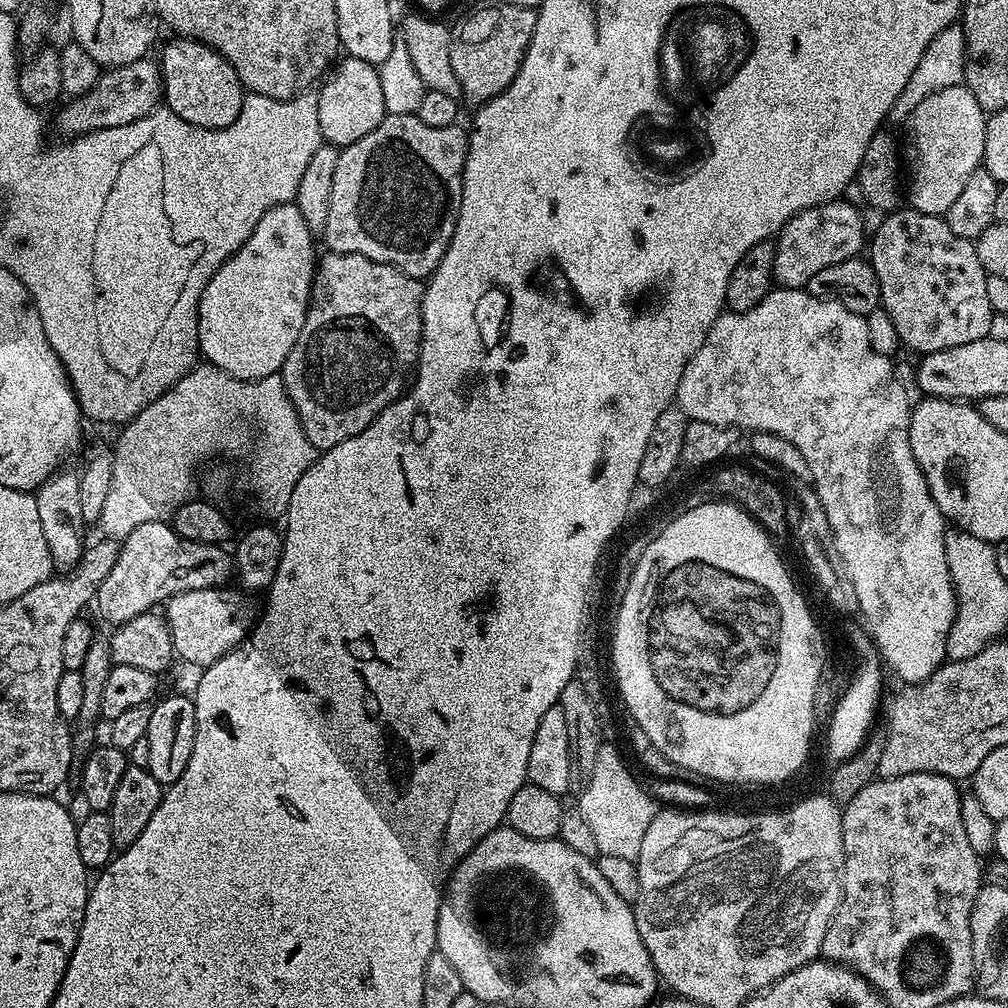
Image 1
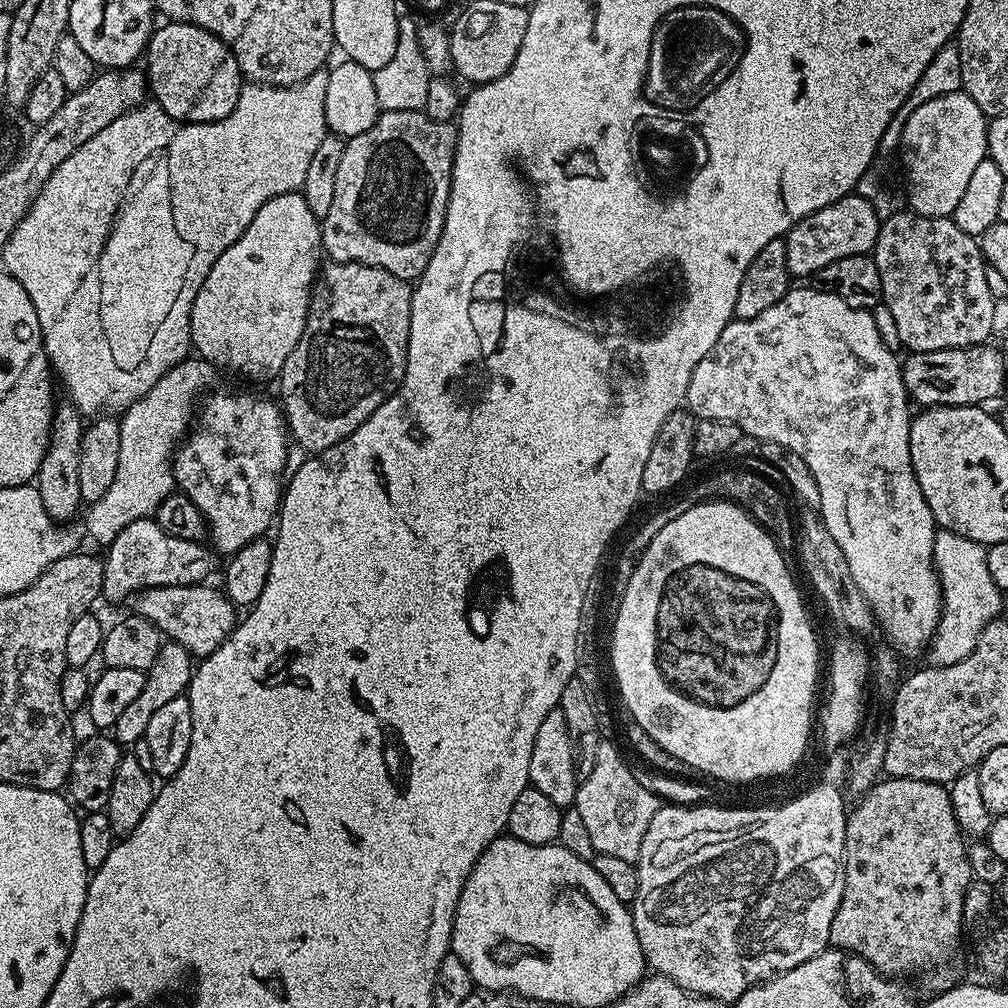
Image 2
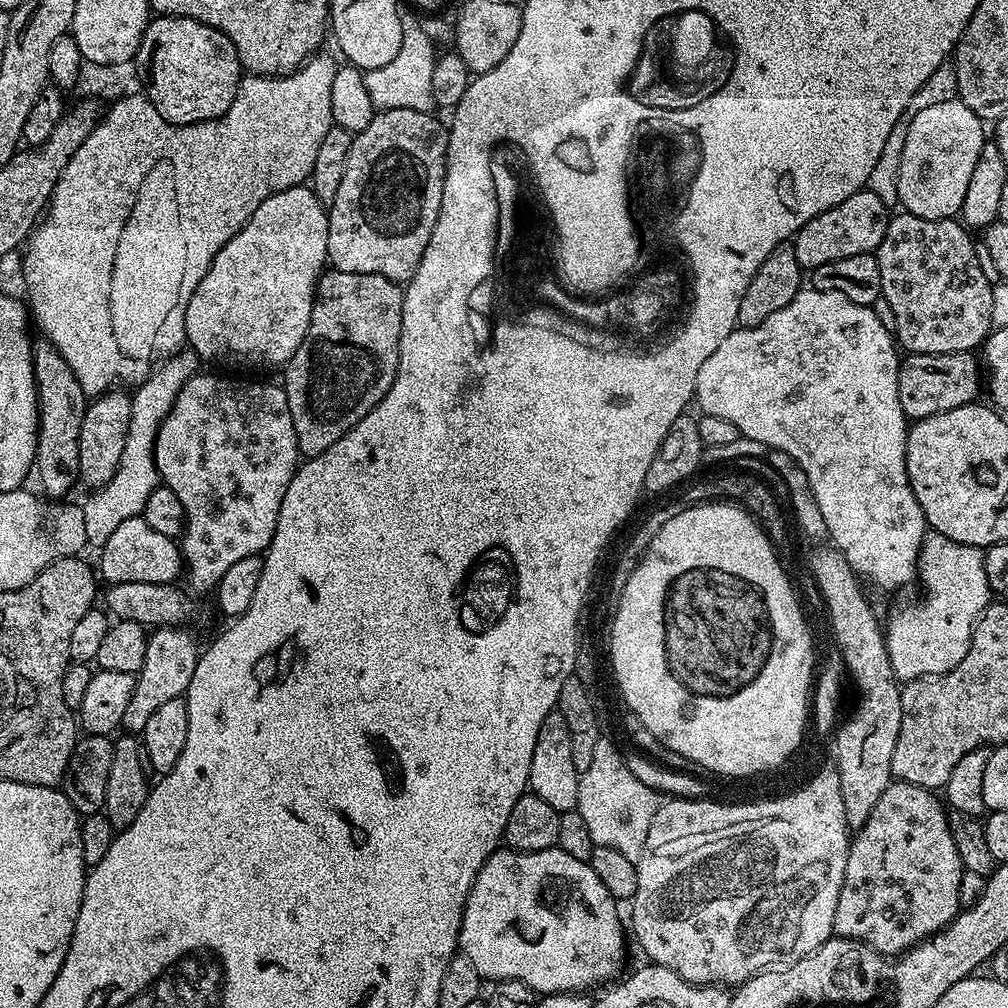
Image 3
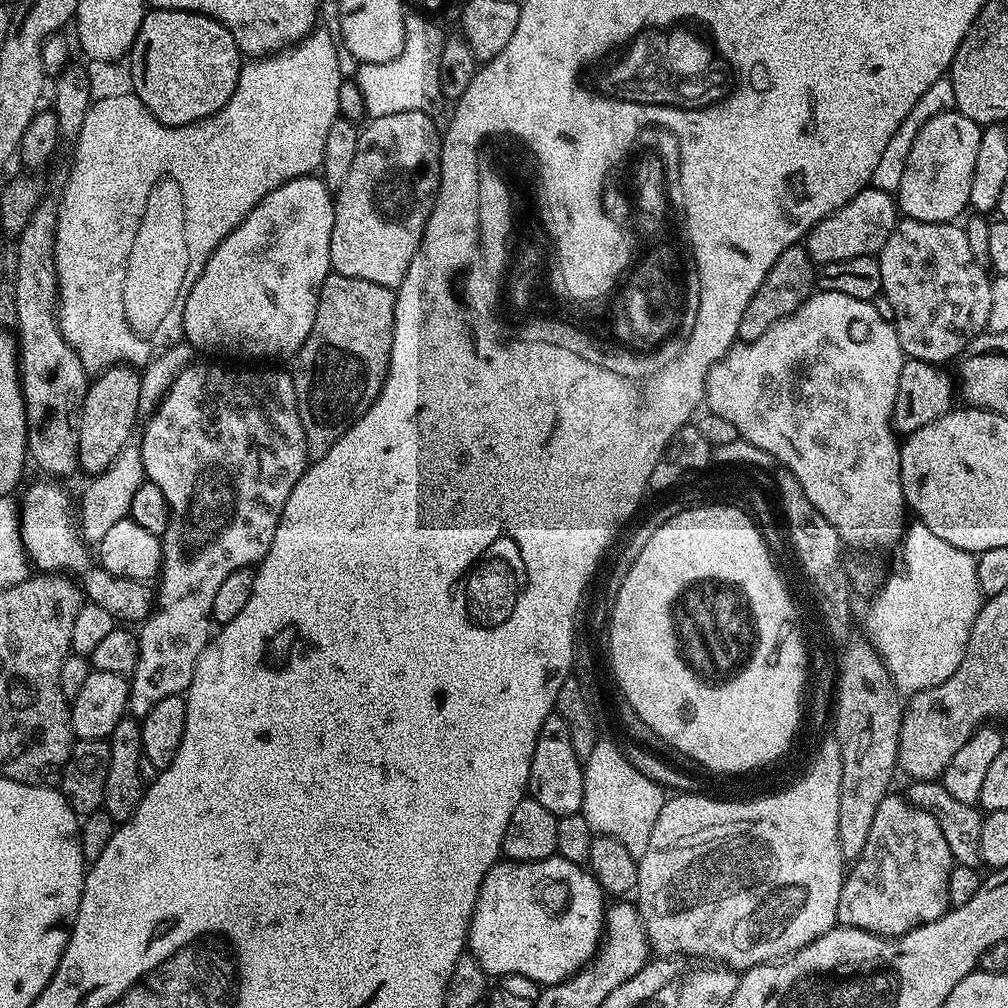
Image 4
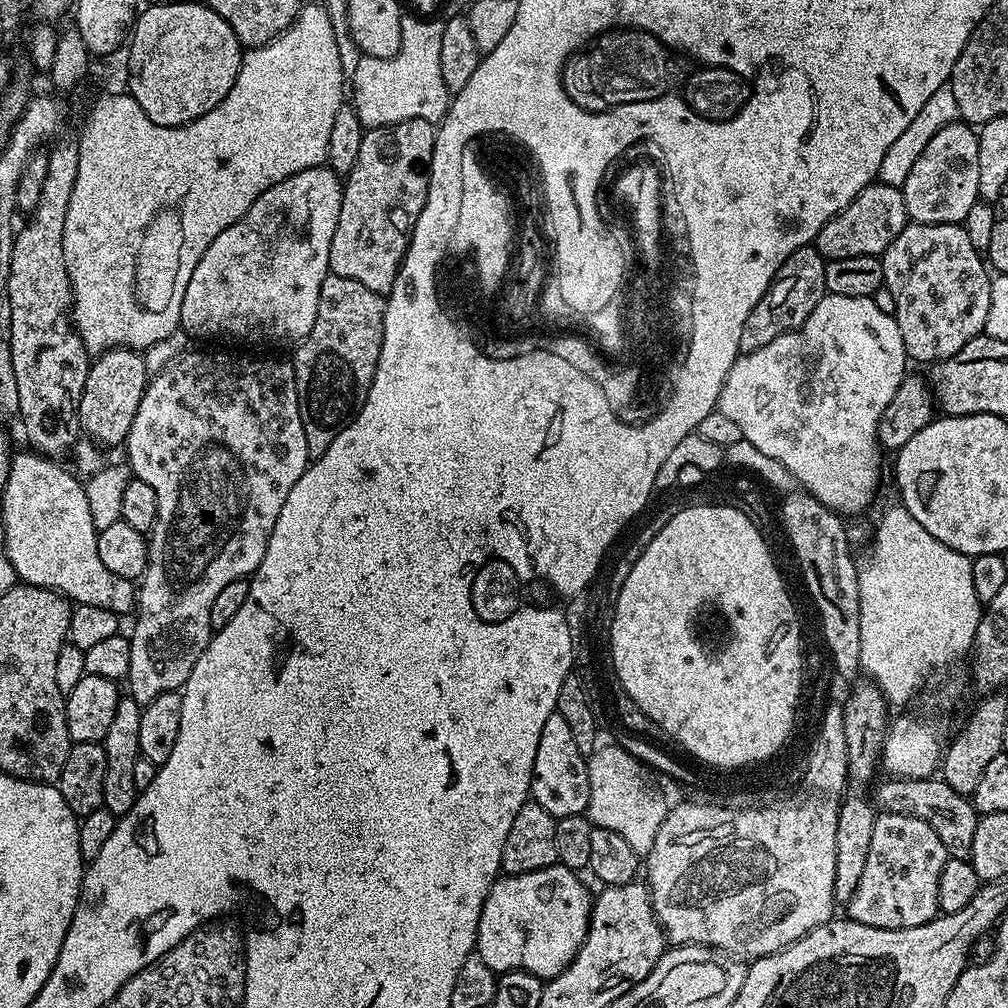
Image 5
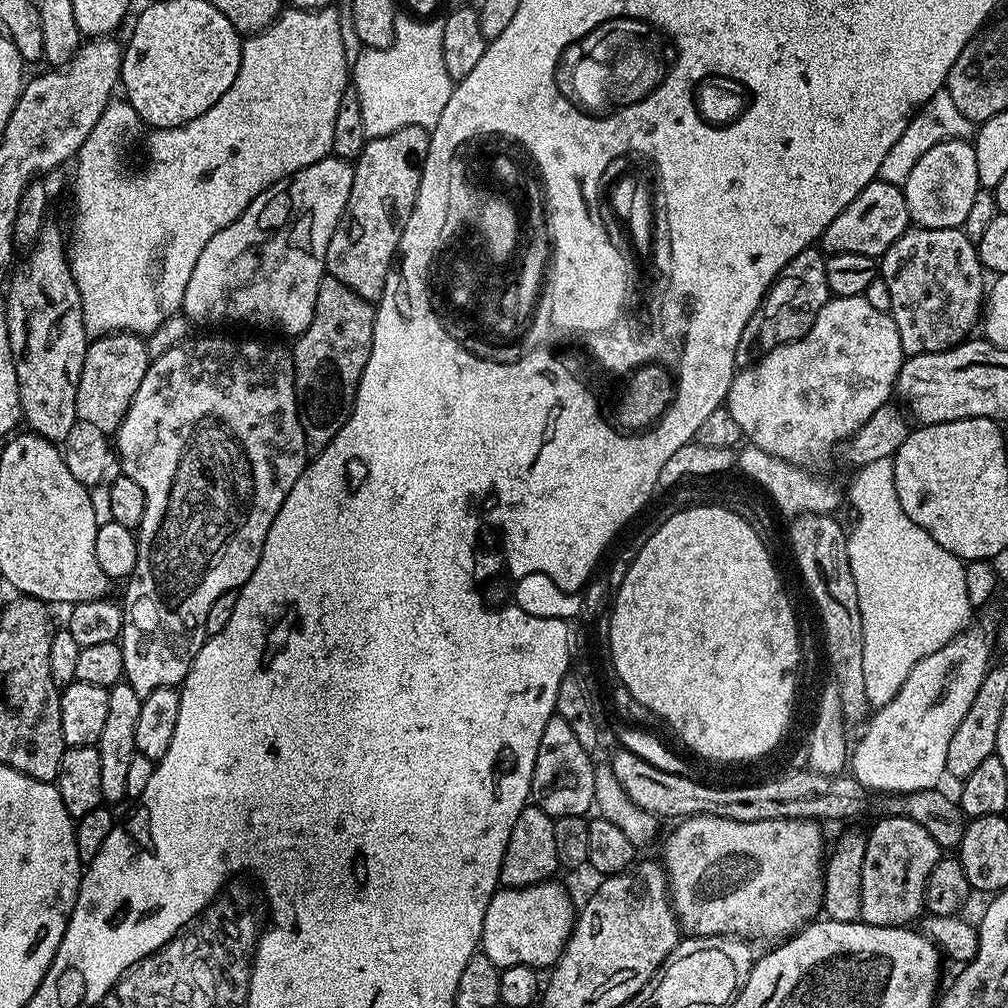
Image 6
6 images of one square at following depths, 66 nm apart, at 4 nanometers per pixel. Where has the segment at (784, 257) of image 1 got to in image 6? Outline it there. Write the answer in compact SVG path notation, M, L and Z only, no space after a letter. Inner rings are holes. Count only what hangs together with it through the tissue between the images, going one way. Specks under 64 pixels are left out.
M877 178L866 185L862 194L858 194L858 198L854 198L854 202L850 202L850 206L846 206L846 210L842 210L842 214L838 214L834 222L830 222L830 226L826 226L818 244L828 254L841 252L879 258L909 227L903 187L899 184L887 184L885 180Z

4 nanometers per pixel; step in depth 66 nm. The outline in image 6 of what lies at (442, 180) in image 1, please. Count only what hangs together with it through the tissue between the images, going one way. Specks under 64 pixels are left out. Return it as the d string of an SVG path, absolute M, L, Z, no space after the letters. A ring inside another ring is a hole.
M406 126L402 130L394 130L394 134L373 136L365 144L362 154L354 161L354 184L350 186L344 217L338 222L330 238L324 266L327 275L338 278L338 282L357 292L363 300L379 301L386 286L386 278L389 272L393 271L400 246L400 229L404 227L404 220L412 213L416 204L420 175L428 153L429 135L429 129Z

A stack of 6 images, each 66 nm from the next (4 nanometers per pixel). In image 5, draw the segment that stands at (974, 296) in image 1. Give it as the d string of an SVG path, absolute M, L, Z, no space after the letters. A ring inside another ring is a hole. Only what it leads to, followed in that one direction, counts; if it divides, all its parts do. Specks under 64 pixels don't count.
M910 222L900 231L898 238L894 238L894 242L890 242L890 246L884 251L880 265L884 271L884 287L890 290L890 294L894 298L895 318L898 322L898 330L902 330L902 342L904 343L905 352L908 353L909 361L915 362L917 360L920 364L931 366L938 360L945 360L954 354L958 354L958 350L962 350L962 346L966 346L966 342L970 342L983 333L986 326L986 314L990 314L990 286L992 285L990 272L986 267L985 257L978 250L974 250L966 230L961 225L917 224Z

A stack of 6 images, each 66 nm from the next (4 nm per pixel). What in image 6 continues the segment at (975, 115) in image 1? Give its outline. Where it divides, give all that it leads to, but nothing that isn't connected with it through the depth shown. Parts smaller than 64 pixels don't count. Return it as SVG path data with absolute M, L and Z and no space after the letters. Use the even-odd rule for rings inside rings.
M967 139L947 140L938 142L938 146L930 146L914 170L910 170L910 178L903 184L904 197L908 207L908 218L913 225L921 228L963 228L966 222L966 213L974 203L974 194L981 192L978 182L978 161L974 159L974 150Z

